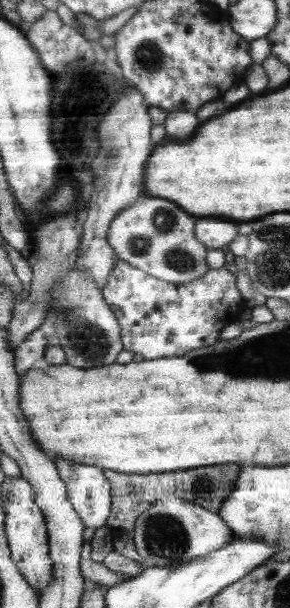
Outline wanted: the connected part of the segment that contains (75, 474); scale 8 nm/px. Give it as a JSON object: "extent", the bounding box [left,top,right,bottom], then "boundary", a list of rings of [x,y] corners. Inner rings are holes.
{"extent":[57,458,112,530],"boundary":[[[57,458],[57,468],[61,478],[67,483],[69,500],[84,519],[85,526],[95,530],[105,526],[112,513],[112,484],[106,477],[106,468],[75,464],[67,458]]]}

